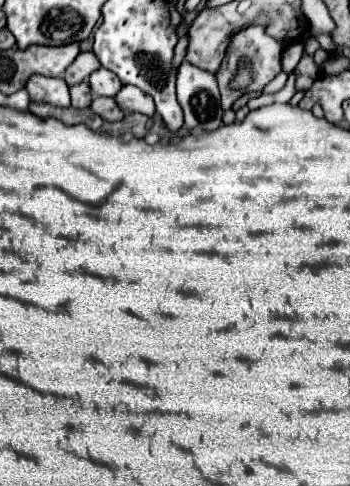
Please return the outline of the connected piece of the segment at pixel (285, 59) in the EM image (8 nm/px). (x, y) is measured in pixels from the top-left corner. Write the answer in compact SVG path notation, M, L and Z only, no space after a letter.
M294 42L294 44L290 44L290 46L284 48L284 52L282 52L282 70L286 74L292 74L294 72L296 64L302 58L302 50L304 50L304 46L300 42Z

